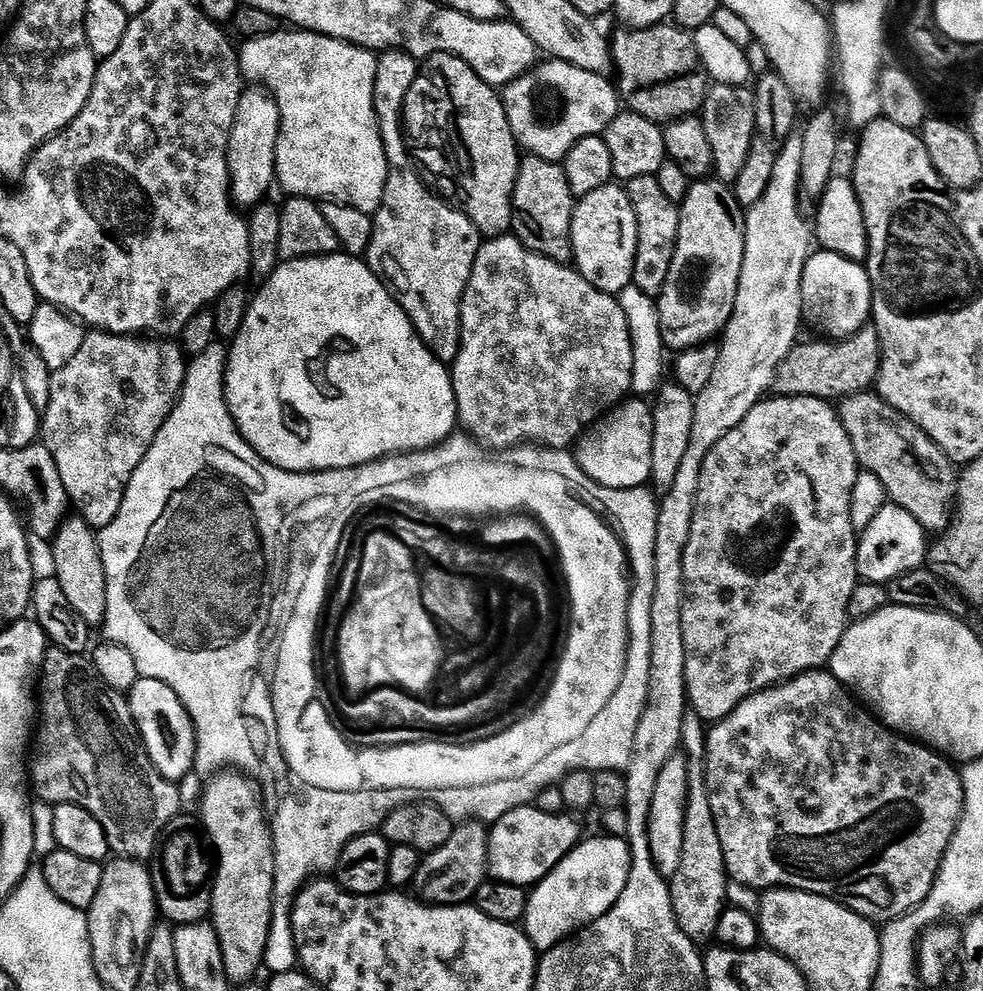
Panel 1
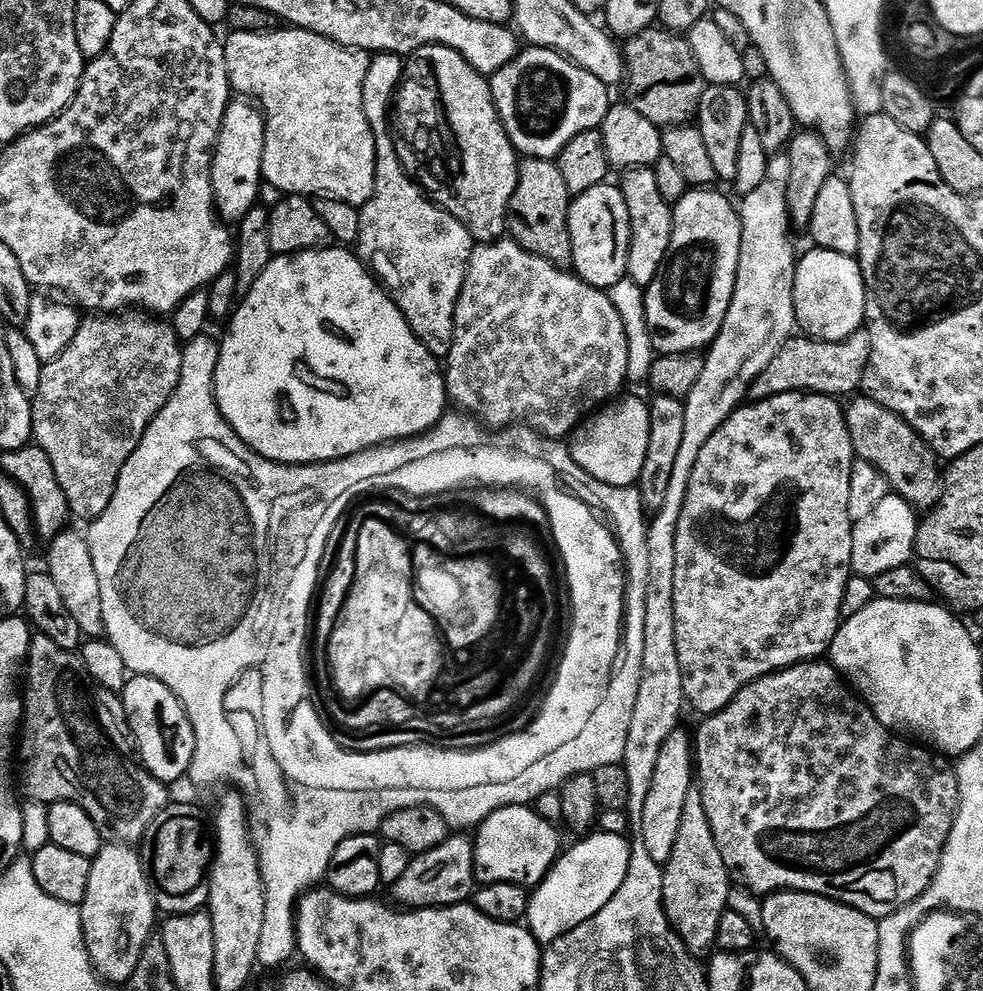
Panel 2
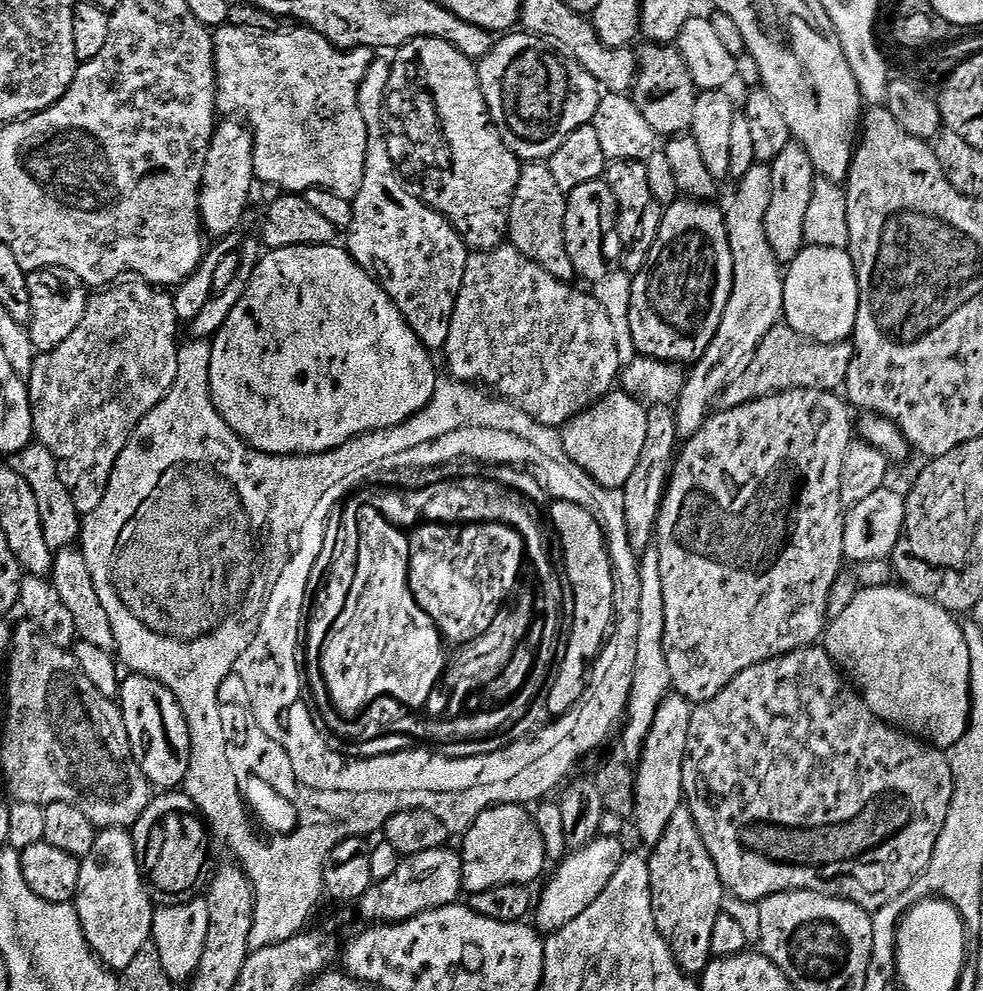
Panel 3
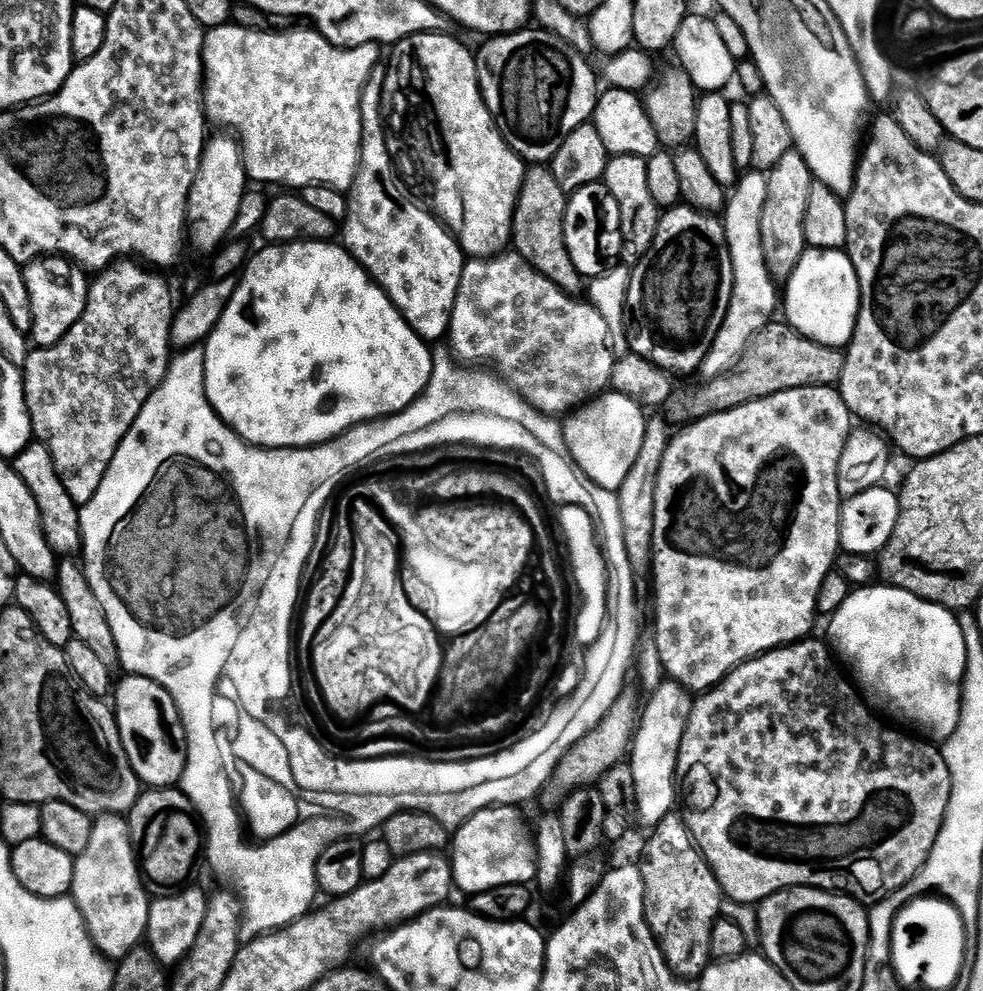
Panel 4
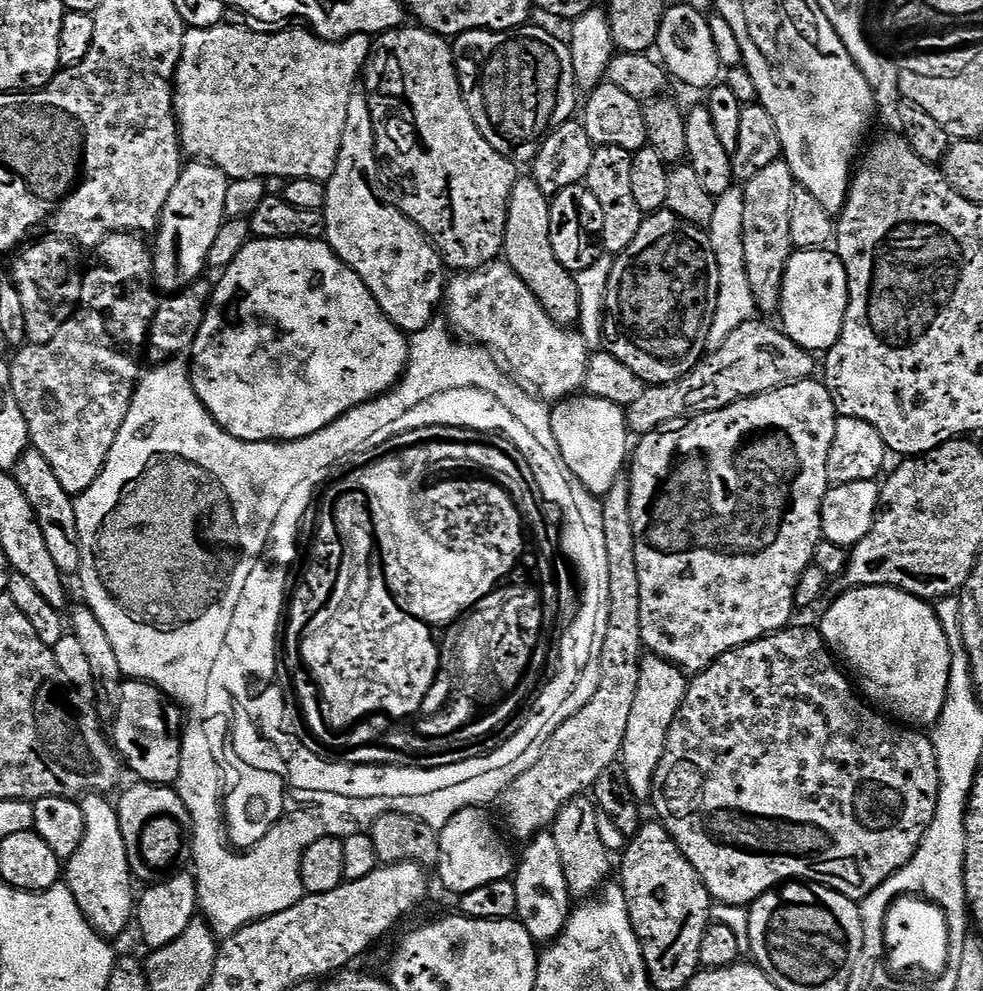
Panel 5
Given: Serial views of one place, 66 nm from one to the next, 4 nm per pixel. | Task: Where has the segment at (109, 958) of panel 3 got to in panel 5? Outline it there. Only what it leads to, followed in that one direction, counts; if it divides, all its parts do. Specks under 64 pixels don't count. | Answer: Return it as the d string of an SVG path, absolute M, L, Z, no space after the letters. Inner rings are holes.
M97 794L94 796L89 796L83 801L82 807L84 809L84 817L86 817L87 831L84 832L84 842L79 851L74 853L72 857L67 861L66 864L66 884L67 887L71 888L72 893L76 895L76 901L80 904L80 908L84 912L84 916L92 923L92 927L100 933L101 936L105 938L113 938L112 936L120 935L128 926L128 922L133 920L136 912L136 893L134 894L134 886L132 884L132 868L130 862L132 863L132 856L128 843L125 842L125 834L121 828L120 815L117 807L111 804L111 799L105 798L103 795Z

